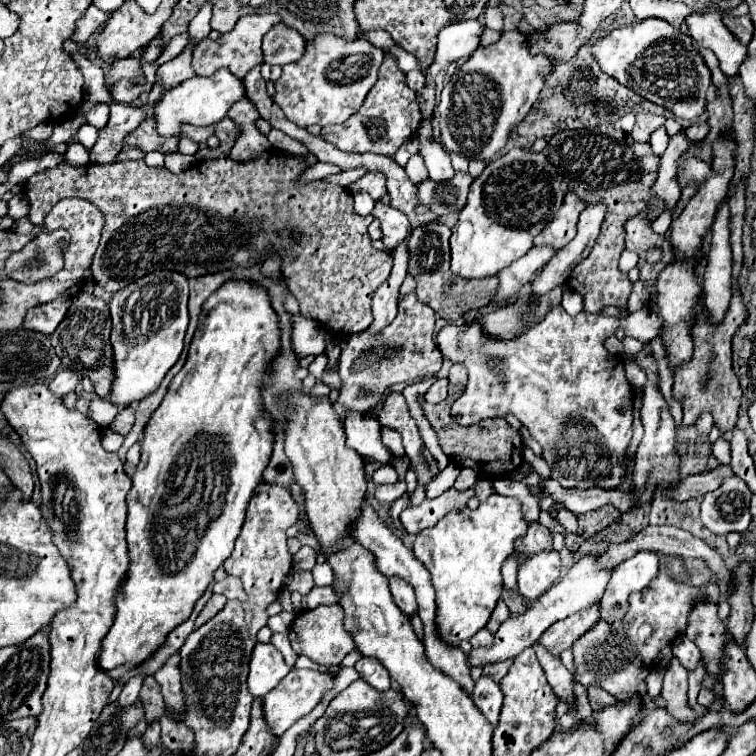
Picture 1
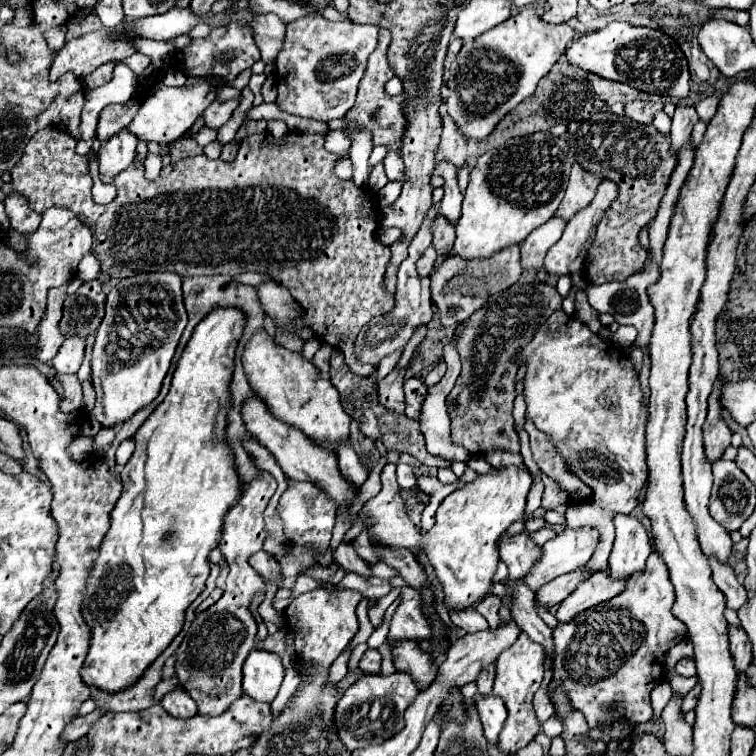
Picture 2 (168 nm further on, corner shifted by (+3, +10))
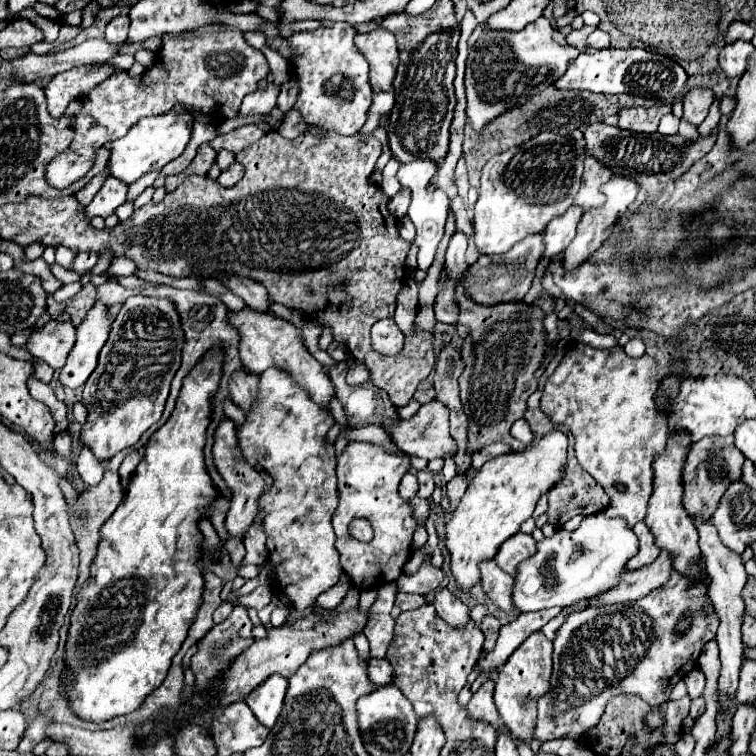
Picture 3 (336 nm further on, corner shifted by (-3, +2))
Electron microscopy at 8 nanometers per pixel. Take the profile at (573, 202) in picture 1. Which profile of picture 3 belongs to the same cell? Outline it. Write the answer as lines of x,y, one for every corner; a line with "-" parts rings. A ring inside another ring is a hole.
587,158
585,172
581,176
581,188
573,206
579,206
583,210
601,208
605,204
605,194
601,192
601,188
611,180
611,176
613,174
609,172
609,168
603,168
601,164
597,164
597,160

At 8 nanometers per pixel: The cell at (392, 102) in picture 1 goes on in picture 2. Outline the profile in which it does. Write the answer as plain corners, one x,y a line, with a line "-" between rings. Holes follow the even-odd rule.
381,28
379,30
377,48
371,52
369,62
367,62
367,68
365,68
365,74
363,74
363,80
359,82
357,102
351,108
351,112
347,112
347,116
345,116
345,120
347,120
347,128
345,130
369,130
373,134
373,142
375,144
385,144
385,146
399,144
401,142
401,136
405,132
405,124
407,124
405,110
403,110
405,96
403,94
389,96
385,92
385,82
395,76
393,70
387,64
387,48
389,48
389,42
391,42
391,32
387,32
387,28

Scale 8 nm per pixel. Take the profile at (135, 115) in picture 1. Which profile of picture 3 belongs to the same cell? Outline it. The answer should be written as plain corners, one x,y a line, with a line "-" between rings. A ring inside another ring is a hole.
109,176
103,184
103,188
97,192
97,196
93,198
93,202
89,206
85,206
85,212
89,218
93,216
103,216
107,218
109,214
115,212
115,208
119,204
123,204
127,200
127,190
129,184
125,184
123,180

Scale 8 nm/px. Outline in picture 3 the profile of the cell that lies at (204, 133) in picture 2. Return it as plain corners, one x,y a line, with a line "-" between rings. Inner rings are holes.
252,123
230,131
226,135
219,135
210,142
214,150
226,148
239,152
258,141
264,134
271,130
268,123

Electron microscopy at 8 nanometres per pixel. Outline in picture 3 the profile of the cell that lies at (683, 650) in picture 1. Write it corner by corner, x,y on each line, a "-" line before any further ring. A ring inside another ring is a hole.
695,668
693,672
689,672
685,676
685,682
687,682
687,690
689,690
689,698
699,698
705,690
705,674

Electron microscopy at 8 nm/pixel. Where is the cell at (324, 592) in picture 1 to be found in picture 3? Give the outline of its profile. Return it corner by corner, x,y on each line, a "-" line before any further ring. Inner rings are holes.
399,592
395,596
395,604
401,610
413,610
413,608
419,608
421,604
425,604
425,598
421,594
405,594
405,592

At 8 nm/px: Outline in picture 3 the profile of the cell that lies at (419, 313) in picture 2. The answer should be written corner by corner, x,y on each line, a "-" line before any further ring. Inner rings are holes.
379,320
371,328
371,344
373,350
383,356
395,356
403,350
405,336
393,320

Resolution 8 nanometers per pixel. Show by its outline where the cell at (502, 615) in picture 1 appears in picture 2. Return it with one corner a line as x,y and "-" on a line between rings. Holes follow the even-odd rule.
489,596
489,598
481,600
481,604
477,604
477,612
489,620
489,630
499,626
499,614
497,614
499,608
501,608
499,596

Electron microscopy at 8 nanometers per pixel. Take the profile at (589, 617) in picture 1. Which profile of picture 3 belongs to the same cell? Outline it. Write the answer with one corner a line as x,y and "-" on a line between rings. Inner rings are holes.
661,552
655,562
633,570
633,572
621,572
617,588
609,588
605,592
599,592
589,600
589,606
601,608
607,604
619,604
619,602
629,602
629,600
639,600
647,596
651,590
663,586
669,580
671,572
671,558
667,552

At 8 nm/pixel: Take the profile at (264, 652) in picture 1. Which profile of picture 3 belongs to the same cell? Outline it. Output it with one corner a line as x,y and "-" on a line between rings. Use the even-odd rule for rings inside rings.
273,674
245,698
247,706
253,710
257,720
261,724
265,724
267,728
271,728
275,724
275,720
283,708
287,686
289,686
287,678
283,678
281,674

